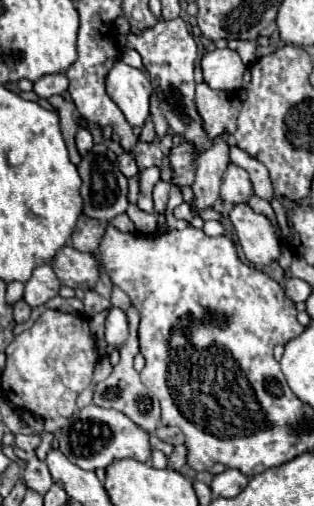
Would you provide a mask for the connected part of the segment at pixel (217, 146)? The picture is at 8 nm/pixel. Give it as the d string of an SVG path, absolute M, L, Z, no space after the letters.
M217 137L213 143L213 149L207 149L197 159L197 171L195 181L191 185L193 189L193 201L183 201L179 207L175 207L173 215L177 219L193 221L197 217L197 211L211 209L215 201L219 199L219 187L221 187L221 175L229 165L229 139Z

